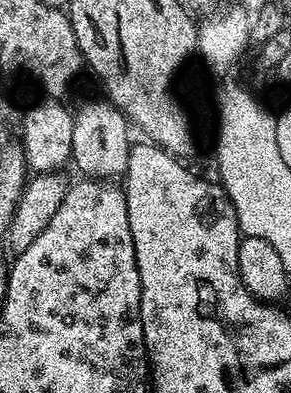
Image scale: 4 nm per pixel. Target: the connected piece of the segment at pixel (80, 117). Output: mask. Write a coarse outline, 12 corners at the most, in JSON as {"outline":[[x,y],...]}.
{"outline":[[107,99],[76,108],[71,161],[87,179],[122,178],[128,117]]}

